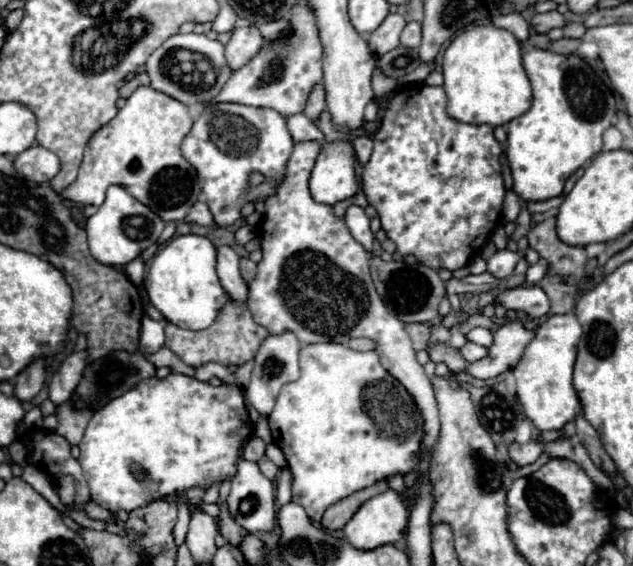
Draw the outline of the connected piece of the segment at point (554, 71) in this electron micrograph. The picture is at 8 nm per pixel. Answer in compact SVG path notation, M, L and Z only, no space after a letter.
M521 42L521 54L523 54L523 68L527 72L527 78L531 80L531 86L533 86L533 104L531 108L519 116L519 118L513 118L509 124L507 124L507 148L505 148L505 154L507 154L507 160L509 160L509 168L511 168L511 174L513 174L513 190L523 198L523 200L549 200L549 198L555 198L561 194L563 190L563 184L565 180L575 172L579 170L585 162L589 162L595 154L601 152L603 148L603 132L613 124L613 118L615 118L615 96L611 92L611 88L595 74L595 70L579 56L565 56L565 54L555 54L555 52L549 52L549 50L543 50L543 48L537 48L537 46L527 46L525 42Z

